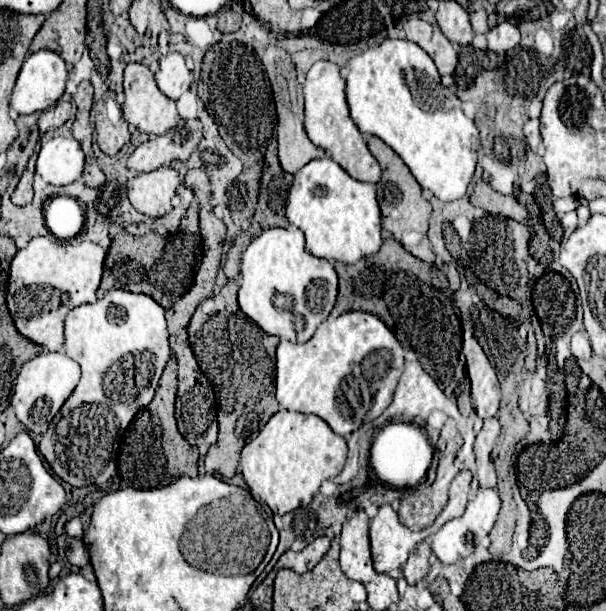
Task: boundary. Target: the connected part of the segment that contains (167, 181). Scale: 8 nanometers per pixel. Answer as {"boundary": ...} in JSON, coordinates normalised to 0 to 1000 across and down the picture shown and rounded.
{"boundary":[[[259,275],[229,285],[210,298],[210,321],[219,340],[246,357],[266,357],[282,347],[282,327],[292,318],[295,288],[282,275]]]}

